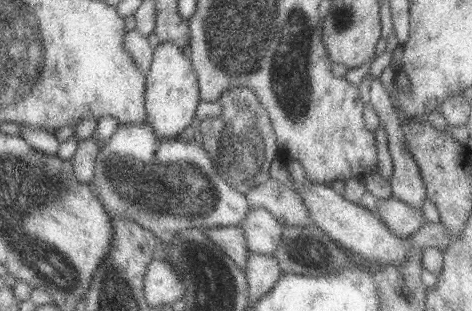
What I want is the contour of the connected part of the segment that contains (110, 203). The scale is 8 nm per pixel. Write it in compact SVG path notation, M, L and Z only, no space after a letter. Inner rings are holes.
M123 124L113 131L107 142L99 146L95 155L92 183L96 195L109 216L128 218L152 232L160 244L168 244L176 232L188 228L238 226L250 207L243 193L231 188L212 167L208 153L196 147L192 139L161 140L154 138L148 124Z

